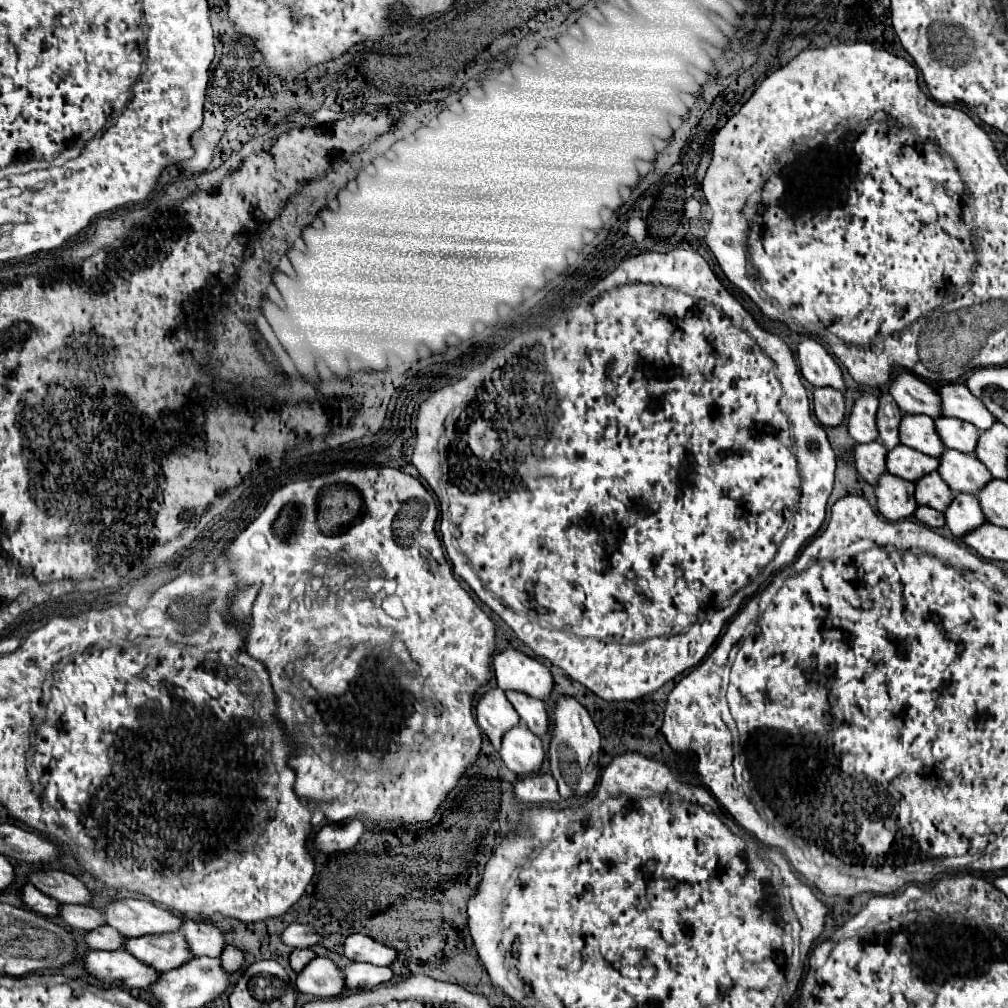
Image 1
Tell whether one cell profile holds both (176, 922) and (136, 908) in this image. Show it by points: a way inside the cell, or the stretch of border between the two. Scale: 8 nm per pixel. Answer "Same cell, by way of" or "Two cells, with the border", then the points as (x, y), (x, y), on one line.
Same cell, by way of (149, 918)

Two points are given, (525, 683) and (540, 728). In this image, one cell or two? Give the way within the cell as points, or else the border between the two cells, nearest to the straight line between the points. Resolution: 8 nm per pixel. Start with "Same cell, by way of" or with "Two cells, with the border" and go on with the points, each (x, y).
Two cells, with the border (505, 692), (525, 693), (526, 695), (533, 697), (534, 699), (539, 699), (544, 702)

